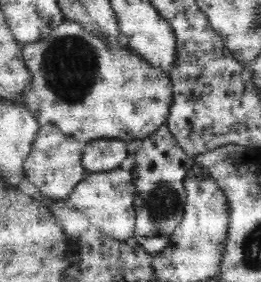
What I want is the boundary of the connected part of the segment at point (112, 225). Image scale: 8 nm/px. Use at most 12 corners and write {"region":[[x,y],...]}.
{"region":[[133,168],[86,172],[63,200],[104,235],[135,229]]}

